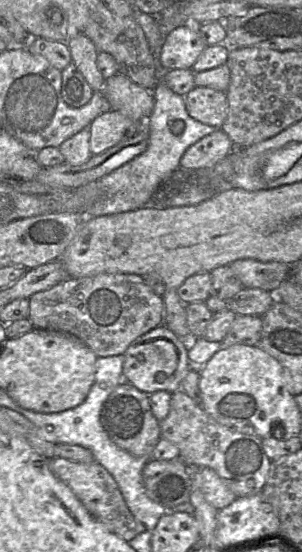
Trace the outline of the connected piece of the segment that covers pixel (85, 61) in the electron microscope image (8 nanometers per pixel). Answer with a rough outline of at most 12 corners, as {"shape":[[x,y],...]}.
{"shape":[[84,34],[68,42],[72,62],[93,91],[105,79],[98,49]]}

